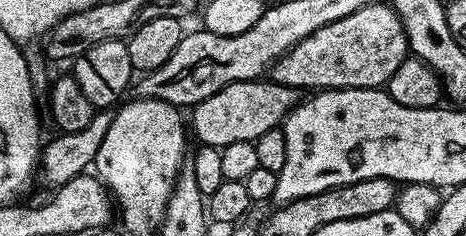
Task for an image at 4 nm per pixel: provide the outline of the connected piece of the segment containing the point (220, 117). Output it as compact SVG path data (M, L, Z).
M271 78L232 82L229 86L217 90L217 94L194 105L192 112L195 113L191 120L189 116L189 128L193 136L195 131L198 143L208 148L221 150L233 142L254 141L261 138L261 134L282 125L287 113L300 103L301 96L298 94L300 95L292 85L277 84Z

